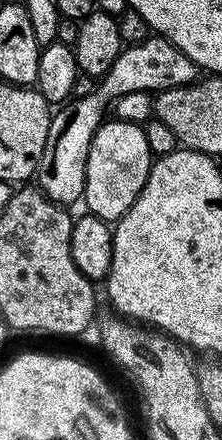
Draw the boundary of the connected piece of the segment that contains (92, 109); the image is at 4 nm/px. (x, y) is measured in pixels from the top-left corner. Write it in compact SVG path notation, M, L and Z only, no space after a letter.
M152 34L147 40L127 45L120 51L117 60L110 66L108 72L97 83L100 85L97 86L96 92L82 97L81 100L73 99L65 103L53 115L50 134L46 138L46 150L42 154L38 173L40 191L56 204L65 206L72 206L75 200L79 201L83 197L88 176L86 162L90 154L92 139L106 119L103 112L107 110L111 100L116 100L119 96L132 96L135 92L159 94L171 88L195 84L197 79L196 63L186 58L186 54L178 50L178 46L174 46L163 36Z

